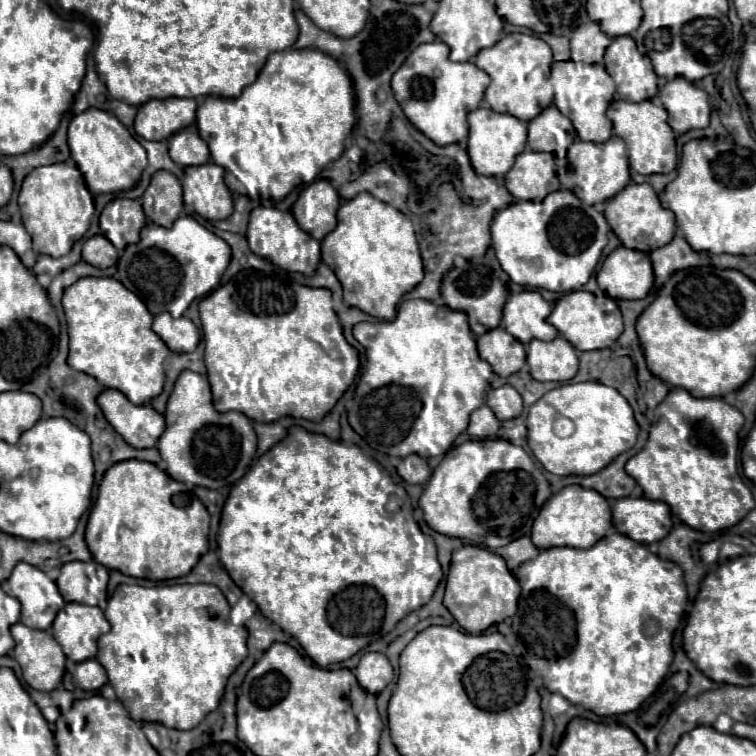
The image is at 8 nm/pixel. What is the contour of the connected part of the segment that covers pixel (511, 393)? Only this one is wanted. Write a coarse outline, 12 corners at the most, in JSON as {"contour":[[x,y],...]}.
{"contour":[[503,385],[485,401],[499,421],[519,417],[521,395]]}

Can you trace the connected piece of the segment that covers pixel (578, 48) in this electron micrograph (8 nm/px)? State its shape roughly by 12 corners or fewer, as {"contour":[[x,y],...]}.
{"contour":[[593,23],[571,35],[571,61],[603,63],[611,39]]}

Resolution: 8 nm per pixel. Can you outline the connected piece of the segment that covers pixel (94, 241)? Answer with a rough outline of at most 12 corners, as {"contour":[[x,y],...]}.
{"contour":[[95,235],[83,245],[83,261],[99,269],[117,263],[107,237]]}

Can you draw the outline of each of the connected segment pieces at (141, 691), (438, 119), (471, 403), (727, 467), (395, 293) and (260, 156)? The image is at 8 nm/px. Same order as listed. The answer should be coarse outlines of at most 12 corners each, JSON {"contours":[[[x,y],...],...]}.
{"contours":[[[119,585],[97,661],[193,729],[247,657],[215,585]],[[419,45],[391,79],[437,145],[467,137],[489,75]],[[403,301],[359,323],[353,427],[391,457],[443,455],[493,369],[465,313]],[[671,389],[625,471],[691,529],[737,525],[743,415]],[[369,193],[321,259],[345,303],[393,319],[423,279],[411,221]],[[271,53],[197,129],[231,193],[281,201],[341,157],[353,81]]]}

